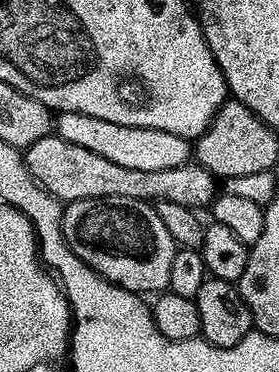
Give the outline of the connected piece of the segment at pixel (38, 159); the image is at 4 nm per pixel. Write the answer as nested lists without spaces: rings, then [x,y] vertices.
[[[56,135],[31,143],[23,150],[23,156],[27,171],[62,203],[79,199],[139,199],[150,203],[183,203],[183,207],[197,211],[200,205],[212,206],[219,192],[218,178],[199,164],[180,165],[167,171],[135,171],[120,163],[111,163],[111,159],[103,159],[103,155],[95,155],[95,151],[87,151],[87,147],[67,143],[67,139]]]

